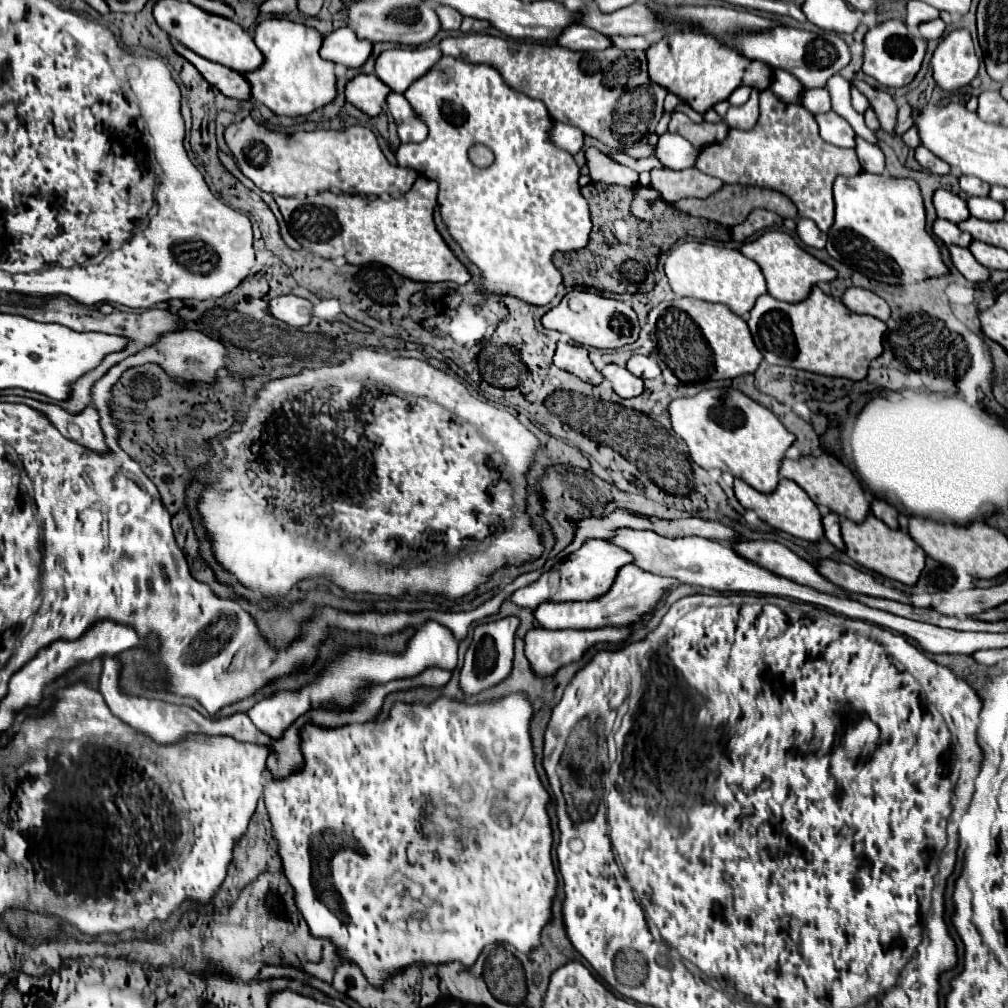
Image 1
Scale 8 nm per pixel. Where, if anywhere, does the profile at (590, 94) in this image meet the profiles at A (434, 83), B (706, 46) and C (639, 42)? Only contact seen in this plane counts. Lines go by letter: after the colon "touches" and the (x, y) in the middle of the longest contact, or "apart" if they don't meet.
A: touches (504, 81)
B: touches (650, 76)
C: touches (628, 50)

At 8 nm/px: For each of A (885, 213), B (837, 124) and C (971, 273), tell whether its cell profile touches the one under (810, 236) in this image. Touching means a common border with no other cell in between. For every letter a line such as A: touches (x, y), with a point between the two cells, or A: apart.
A: touches (826, 240)
B: apart
C: apart

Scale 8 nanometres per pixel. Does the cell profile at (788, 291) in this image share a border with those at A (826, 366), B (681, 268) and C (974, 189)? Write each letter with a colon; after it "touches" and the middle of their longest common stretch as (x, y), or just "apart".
A: touches (789, 301)
B: touches (758, 265)
C: apart

